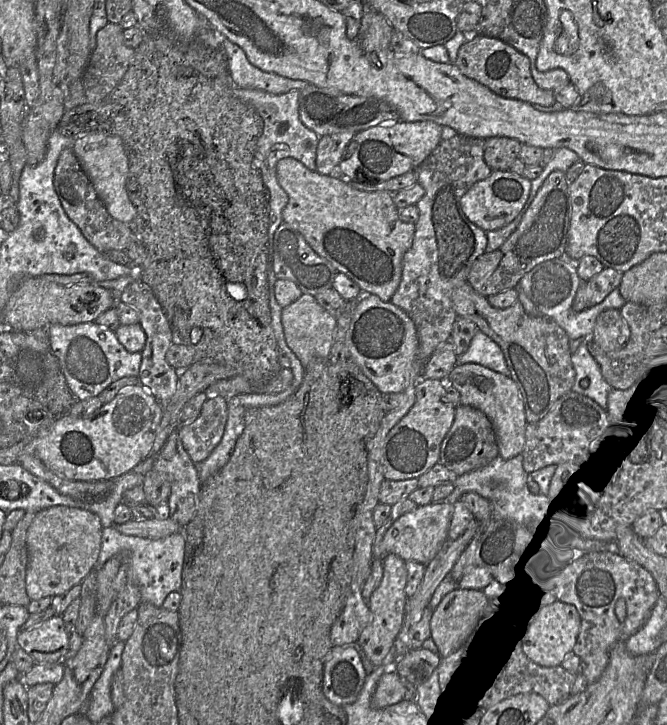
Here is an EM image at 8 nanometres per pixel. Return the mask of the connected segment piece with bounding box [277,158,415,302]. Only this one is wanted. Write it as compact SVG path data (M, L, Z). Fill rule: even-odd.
M285 158L277 163L277 179L289 197L283 210L284 222L301 233L311 248L329 261L338 272L355 281L362 294L374 294L382 301L389 302L400 284L403 256L411 248L415 233L414 223L400 220L399 209L393 202L393 193L357 190L339 173L322 175L309 170L294 158Z

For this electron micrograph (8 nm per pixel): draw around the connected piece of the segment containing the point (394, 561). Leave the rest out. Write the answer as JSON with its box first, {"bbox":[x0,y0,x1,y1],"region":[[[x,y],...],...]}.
{"bbox":[356,555,408,667],"region":[[[386,555],[383,558],[382,581],[367,602],[372,618],[360,634],[356,645],[359,648],[359,652],[362,651],[375,667],[379,667],[383,663],[385,664],[389,659],[394,642],[403,627],[408,601],[405,594],[406,583],[406,562],[397,555]]]}

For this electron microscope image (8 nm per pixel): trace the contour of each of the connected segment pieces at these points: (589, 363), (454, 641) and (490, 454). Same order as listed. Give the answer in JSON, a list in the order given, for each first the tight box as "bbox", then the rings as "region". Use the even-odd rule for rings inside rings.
[{"bbox":[569,340,612,409],"region":[[[584,340],[577,350],[569,347],[571,363],[575,370],[575,379],[572,390],[594,400],[601,407],[607,409],[607,397],[612,387],[604,379],[597,361],[587,348]]]},{"bbox":[430,588,490,657],"region":[[[456,588],[443,597],[433,611],[430,621],[431,638],[440,655],[444,657],[453,654],[468,642],[485,616],[489,604],[490,601],[483,591],[479,590]]]},{"bbox":[439,405,499,476],"region":[[[461,405],[455,409],[455,418],[440,447],[439,463],[457,476],[489,464],[499,456],[494,427],[490,419],[480,410]]]}]

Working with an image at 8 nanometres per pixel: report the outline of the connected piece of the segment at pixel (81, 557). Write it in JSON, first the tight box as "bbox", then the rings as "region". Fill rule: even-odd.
{"bbox":[26,505,102,600],"region":[[[60,505],[36,513],[27,531],[26,591],[30,600],[54,597],[80,584],[95,569],[102,530],[100,518],[86,509]]]}

